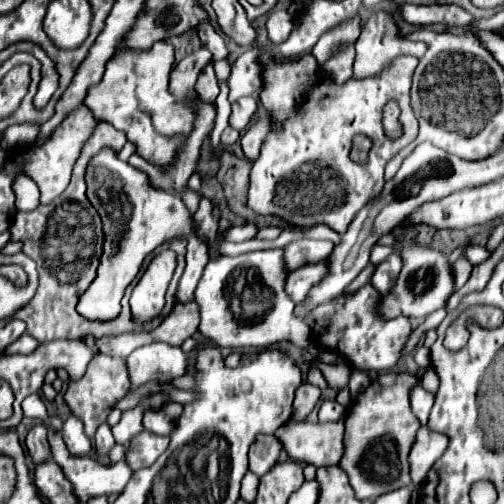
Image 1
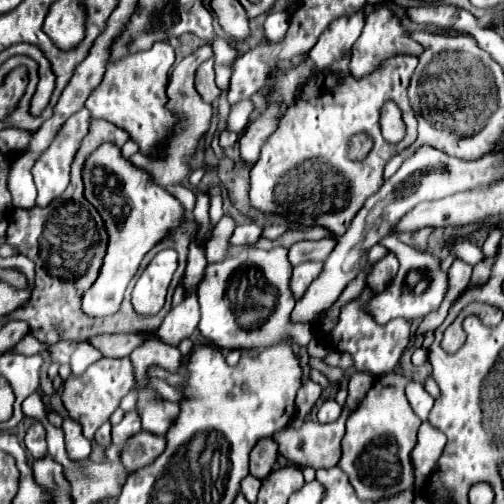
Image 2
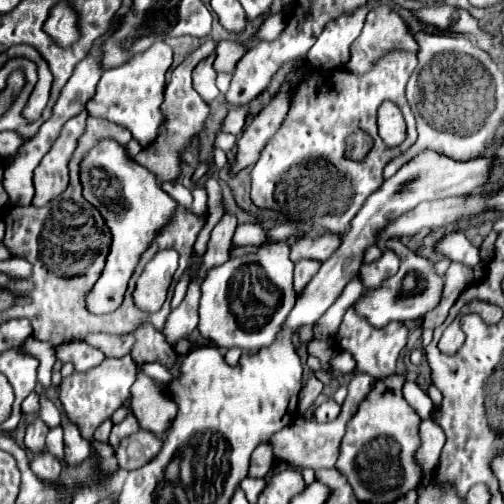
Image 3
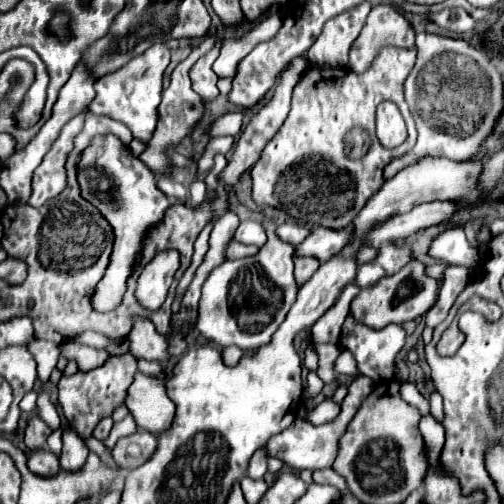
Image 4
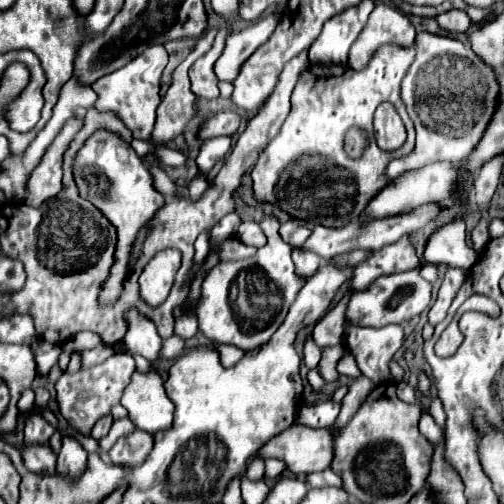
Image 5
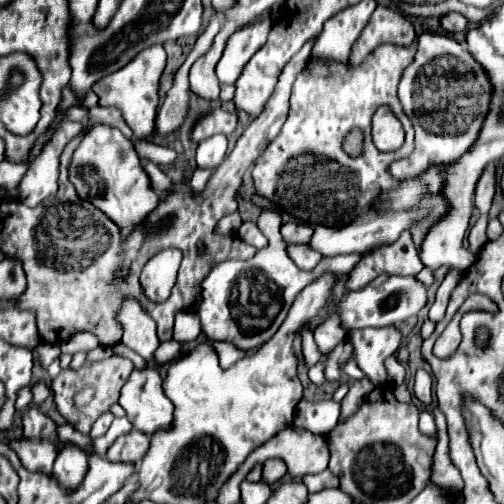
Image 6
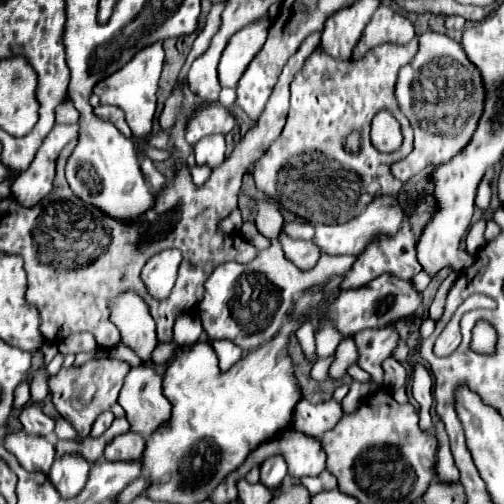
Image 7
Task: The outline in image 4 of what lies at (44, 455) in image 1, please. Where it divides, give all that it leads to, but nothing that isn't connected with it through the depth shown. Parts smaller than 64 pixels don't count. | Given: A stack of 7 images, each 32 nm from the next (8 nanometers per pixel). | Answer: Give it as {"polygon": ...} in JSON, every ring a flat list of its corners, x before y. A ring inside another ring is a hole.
{"polygon":[[34,416,28,426,26,426,26,436,24,436,24,444,26,448,42,448,46,444,46,438,52,434,52,428,40,418]]}

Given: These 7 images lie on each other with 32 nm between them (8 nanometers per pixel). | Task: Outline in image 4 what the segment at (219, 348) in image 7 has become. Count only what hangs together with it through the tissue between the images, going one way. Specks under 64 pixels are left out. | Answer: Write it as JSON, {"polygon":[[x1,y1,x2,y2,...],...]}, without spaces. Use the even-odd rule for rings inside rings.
{"polygon":[[228,346,222,350,222,360,226,366,236,366,240,358,242,358,242,350,236,346]]}

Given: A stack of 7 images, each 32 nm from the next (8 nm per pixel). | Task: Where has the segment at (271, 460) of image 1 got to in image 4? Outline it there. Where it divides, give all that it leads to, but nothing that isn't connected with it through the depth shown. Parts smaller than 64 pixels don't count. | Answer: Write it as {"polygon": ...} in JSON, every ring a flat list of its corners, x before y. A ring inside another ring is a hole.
{"polygon":[[260,448,258,452,254,452,254,456,252,456,252,460,250,460,250,466,248,466,248,472,246,472,246,476,250,476,250,478,264,478,264,474,266,474,266,452]]}

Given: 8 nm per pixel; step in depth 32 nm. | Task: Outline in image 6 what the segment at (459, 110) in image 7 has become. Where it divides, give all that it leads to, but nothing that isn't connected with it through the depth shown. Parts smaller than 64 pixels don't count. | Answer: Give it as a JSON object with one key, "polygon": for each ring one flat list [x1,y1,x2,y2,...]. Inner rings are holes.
{"polygon":[[424,32,418,36,414,62,402,72,398,98,416,130,414,152,408,158,392,162,388,170,394,178,404,180,424,172,428,166,450,164,470,148,480,130,480,120,484,120,484,114,488,112,490,84,484,70,468,56,464,44,444,34]]}

